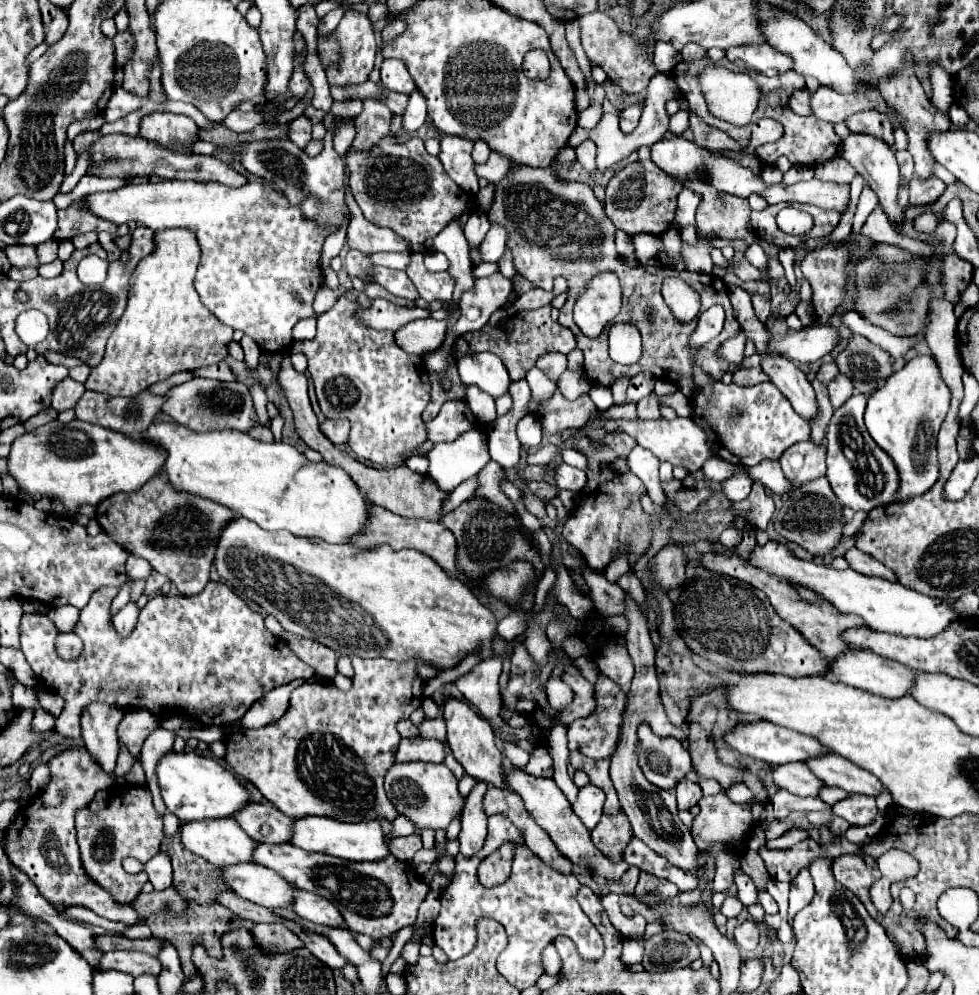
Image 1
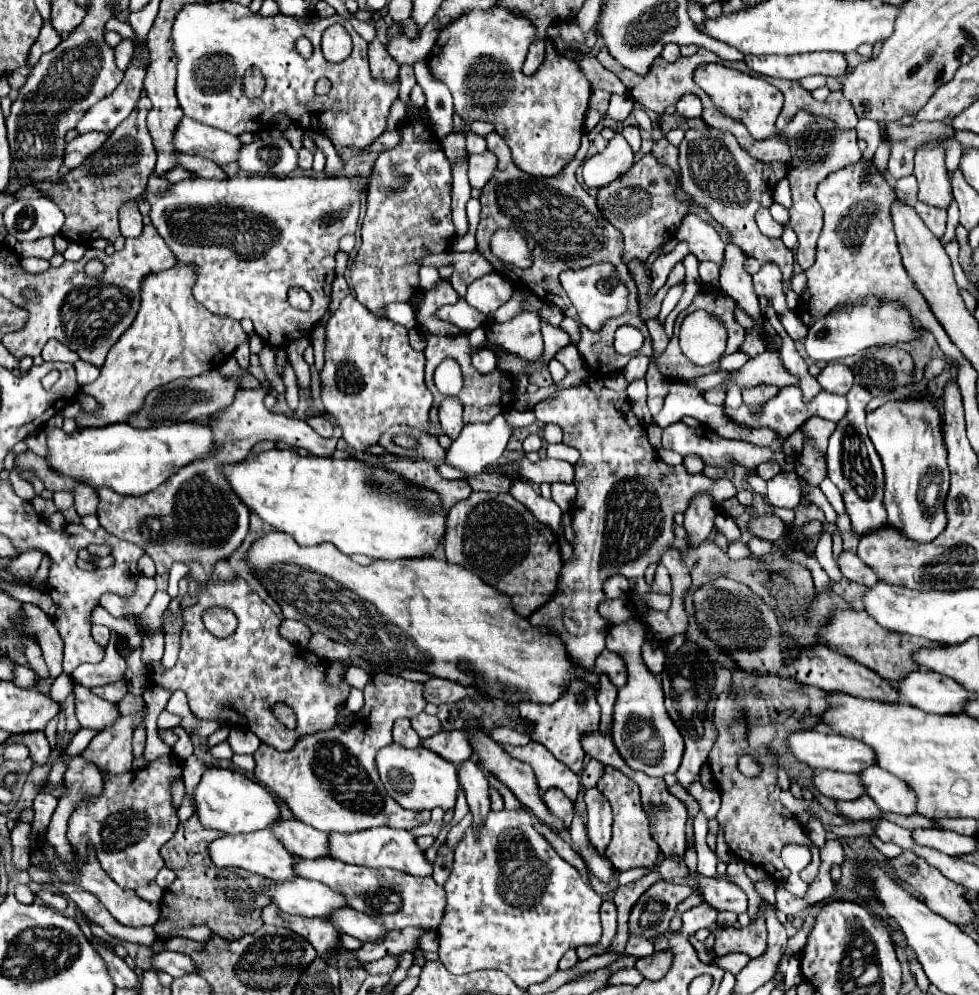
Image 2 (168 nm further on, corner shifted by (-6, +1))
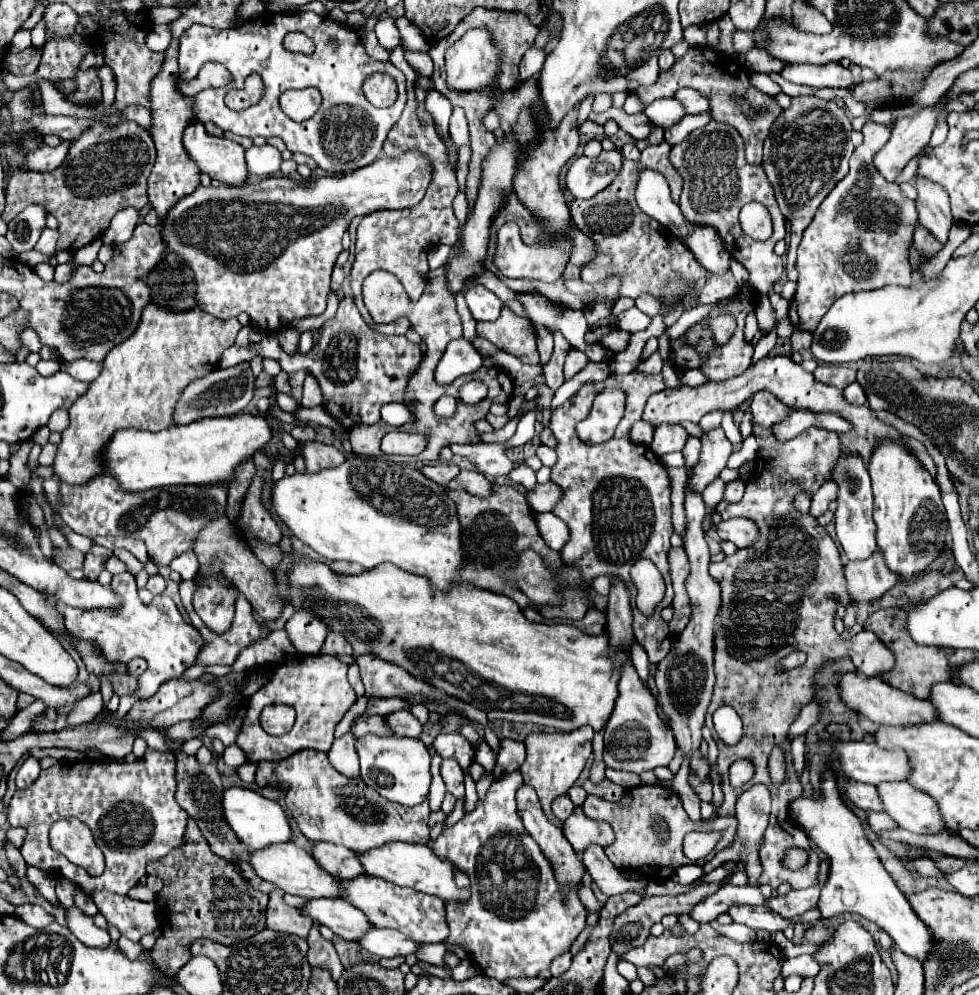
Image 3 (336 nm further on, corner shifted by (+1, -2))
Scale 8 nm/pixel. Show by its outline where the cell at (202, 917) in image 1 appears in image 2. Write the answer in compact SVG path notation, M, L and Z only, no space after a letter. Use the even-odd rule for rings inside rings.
M192 815L188 821L178 825L176 835L162 847L162 859L166 867L176 871L176 881L165 890L160 905L162 915L154 925L158 935L168 933L170 929L206 925L226 941L234 941L244 935L252 935L262 927L262 909L270 903L270 897L232 883L264 883L266 879L238 867L216 867L208 855L208 845L222 835L224 833L220 831L206 829L200 825L198 815Z

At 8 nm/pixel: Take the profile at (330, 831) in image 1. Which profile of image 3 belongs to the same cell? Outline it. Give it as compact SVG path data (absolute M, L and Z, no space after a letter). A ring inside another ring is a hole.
M387 842L385 846L377 846L377 850L369 850L369 854L357 854L357 858L367 874L395 882L397 886L433 894L433 896L439 896L441 900L467 900L469 898L467 874L451 866L447 860L437 858L437 854L427 846L417 846L417 844L407 844L407 842Z

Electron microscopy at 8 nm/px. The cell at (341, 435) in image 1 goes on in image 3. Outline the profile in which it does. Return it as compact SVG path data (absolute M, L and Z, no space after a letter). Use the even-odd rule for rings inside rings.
M295 424L293 426L293 430L291 430L291 436L299 442L299 440L311 440L311 438L315 438L315 430L311 428L311 426L307 426L307 424Z

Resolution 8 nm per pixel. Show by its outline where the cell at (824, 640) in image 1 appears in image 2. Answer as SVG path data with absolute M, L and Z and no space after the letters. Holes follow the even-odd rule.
M844 609L844 611L834 611L834 617L826 627L820 629L820 641L830 647L842 649L848 657L854 661L870 667L884 679L904 679L904 675L912 671L920 671L920 665L912 659L912 655L924 647L944 647L940 643L928 641L928 639L918 639L910 637L904 633L888 631L876 623L874 617L870 617L866 611L854 611L854 609Z

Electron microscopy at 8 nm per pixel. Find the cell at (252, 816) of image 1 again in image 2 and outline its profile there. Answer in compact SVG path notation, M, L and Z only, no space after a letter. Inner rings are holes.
M298 819L290 821L280 821L276 827L272 827L274 835L282 839L282 843L298 857L302 859L320 859L320 857L330 857L328 849L328 833L316 831L308 827L306 823L300 823Z

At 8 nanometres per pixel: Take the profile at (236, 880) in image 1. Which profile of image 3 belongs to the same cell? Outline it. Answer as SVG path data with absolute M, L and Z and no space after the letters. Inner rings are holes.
M309 898L299 910L305 918L331 928L343 940L355 942L371 926L365 914L343 898Z

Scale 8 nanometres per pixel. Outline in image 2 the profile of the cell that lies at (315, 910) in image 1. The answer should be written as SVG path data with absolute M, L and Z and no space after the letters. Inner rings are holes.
M350 907L336 911L330 917L330 923L334 927L342 929L344 933L360 939L362 943L380 943L388 933L388 929L382 927L380 923L376 923L370 915L364 915L360 911L350 909Z

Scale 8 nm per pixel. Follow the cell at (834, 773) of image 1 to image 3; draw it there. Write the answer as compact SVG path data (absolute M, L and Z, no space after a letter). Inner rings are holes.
M881 782L877 792L883 802L883 810L899 828L915 834L935 834L945 828L935 800L913 788L909 782Z

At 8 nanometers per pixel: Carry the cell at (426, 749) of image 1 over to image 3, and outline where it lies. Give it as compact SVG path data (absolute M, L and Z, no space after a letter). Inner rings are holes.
M439 734L433 740L433 750L441 758L455 758L463 770L473 762L475 756L469 740L455 734Z

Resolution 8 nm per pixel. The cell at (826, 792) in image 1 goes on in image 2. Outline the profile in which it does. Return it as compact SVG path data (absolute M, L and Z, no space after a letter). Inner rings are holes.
M862 795L860 799L848 803L848 801L836 801L836 807L838 807L838 813L846 815L846 817L852 817L852 819L876 819L882 815L880 807L876 807L872 803L872 799L868 799L868 795Z

